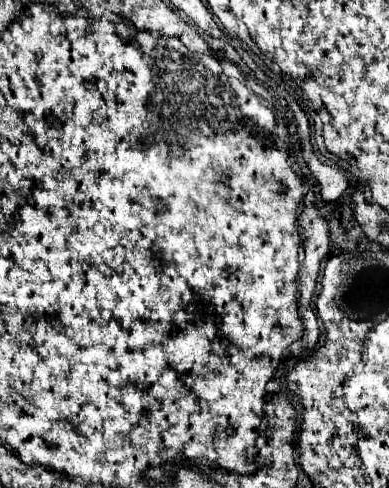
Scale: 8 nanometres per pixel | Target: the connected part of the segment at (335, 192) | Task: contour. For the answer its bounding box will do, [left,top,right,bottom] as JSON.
[290,106,350,202]

